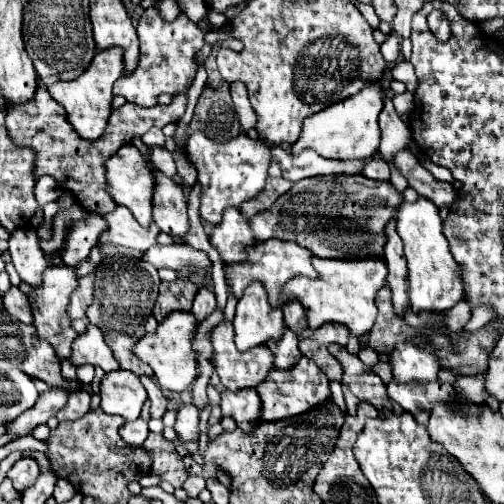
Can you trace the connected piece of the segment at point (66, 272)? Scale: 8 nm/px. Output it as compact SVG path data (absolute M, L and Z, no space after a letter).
M52 265L44 271L44 283L42 287L36 287L32 289L32 293L28 295L30 299L30 307L34 311L34 327L36 327L36 333L38 333L38 339L46 339L56 355L60 359L68 359L70 353L72 353L72 343L76 339L76 331L70 327L70 319L66 315L66 307L70 303L70 295L72 291L76 289L78 285L78 277L76 277L76 271L74 267L68 267L68 265Z

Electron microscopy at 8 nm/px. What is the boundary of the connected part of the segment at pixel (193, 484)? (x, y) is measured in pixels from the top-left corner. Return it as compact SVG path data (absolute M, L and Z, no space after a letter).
M190 475L186 481L184 481L184 491L188 493L188 497L198 497L198 493L202 491L202 489L206 489L206 481L202 479L202 477L194 477L194 475Z

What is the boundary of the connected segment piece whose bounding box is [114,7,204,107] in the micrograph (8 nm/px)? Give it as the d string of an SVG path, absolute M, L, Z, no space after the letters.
M150 7L138 19L136 33L140 41L140 63L132 75L120 77L118 83L114 83L114 95L122 95L126 103L154 107L158 105L160 93L176 95L176 91L186 91L196 75L196 53L204 47L204 31L186 19L184 13L176 21L168 23L154 7Z

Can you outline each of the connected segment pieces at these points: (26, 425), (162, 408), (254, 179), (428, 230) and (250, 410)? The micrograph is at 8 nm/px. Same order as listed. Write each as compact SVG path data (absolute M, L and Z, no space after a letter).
M48 389L38 397L38 403L30 407L30 411L24 411L14 423L10 423L8 433L20 433L28 435L34 427L46 423L52 415L56 415L68 401L68 391L62 389Z
M148 377L142 379L142 385L144 385L144 389L148 391L148 399L150 399L150 403L152 403L150 415L152 415L154 419L162 419L162 415L168 411L168 399L166 399L166 395L164 395L164 393L160 391L160 387L158 387L152 379L148 379Z
M192 133L188 139L188 159L198 169L200 217L216 225L226 207L240 209L244 201L254 199L264 189L270 165L270 147L264 141L254 141L244 133L228 143L214 143L204 133Z
M418 197L416 203L402 203L398 209L398 225L396 231L400 239L404 241L404 253L408 259L408 271L410 271L410 301L412 311L430 311L430 313L442 313L452 309L458 301L464 297L462 279L458 273L458 263L450 255L448 241L442 235L442 219L438 213L438 207L430 203L430 199Z
M242 389L236 393L222 391L220 407L222 407L222 413L226 417L232 417L244 433L254 431L254 427L262 423L262 417L260 417L262 403L258 399L256 389Z

